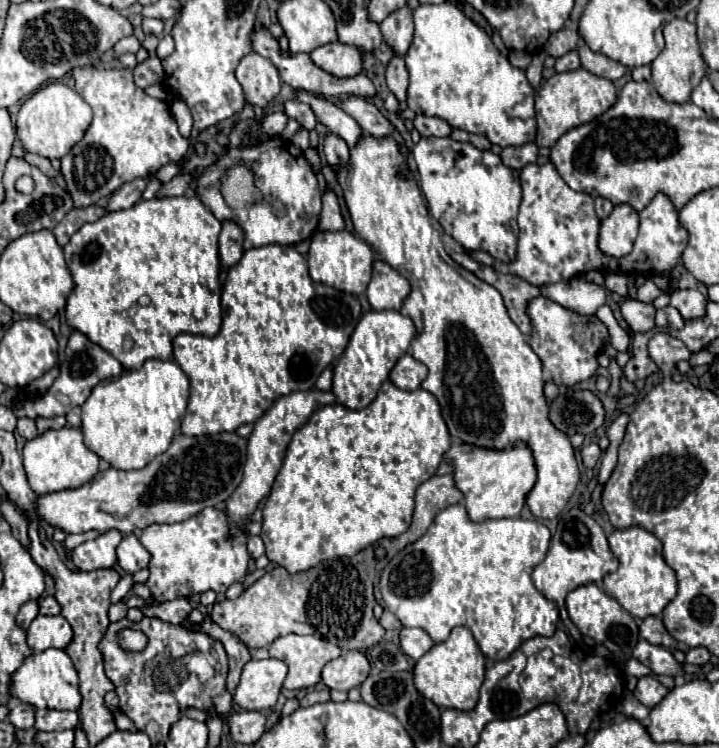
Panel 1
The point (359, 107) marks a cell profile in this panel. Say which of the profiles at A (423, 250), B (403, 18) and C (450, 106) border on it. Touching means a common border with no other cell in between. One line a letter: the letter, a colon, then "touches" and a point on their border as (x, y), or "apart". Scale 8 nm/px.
A: touches (374, 135)
B: apart
C: apart

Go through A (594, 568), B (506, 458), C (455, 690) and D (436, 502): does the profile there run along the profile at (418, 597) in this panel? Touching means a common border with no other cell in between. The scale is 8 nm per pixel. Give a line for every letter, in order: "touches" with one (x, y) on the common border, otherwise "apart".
A: touches (538, 589)
B: touches (487, 518)
C: touches (472, 636)
D: touches (426, 529)

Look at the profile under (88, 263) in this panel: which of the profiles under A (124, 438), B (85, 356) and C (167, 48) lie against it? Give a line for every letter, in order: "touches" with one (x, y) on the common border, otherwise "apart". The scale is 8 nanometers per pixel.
A: touches (147, 360)
B: touches (100, 346)
C: apart

